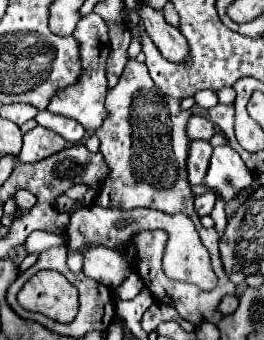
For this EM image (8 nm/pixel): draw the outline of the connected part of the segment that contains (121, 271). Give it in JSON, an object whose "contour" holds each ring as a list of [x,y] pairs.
{"contour":[[[86,246],[80,254],[84,262],[82,272],[112,290],[130,274],[132,262],[126,260],[120,250],[110,250],[108,246]]]}

